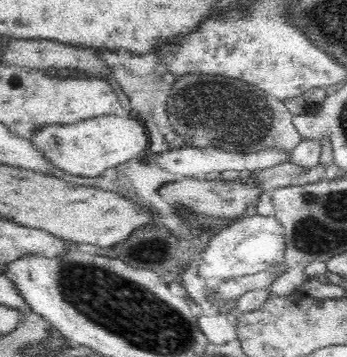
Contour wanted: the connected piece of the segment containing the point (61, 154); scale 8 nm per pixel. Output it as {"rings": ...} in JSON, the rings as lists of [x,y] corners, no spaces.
{"rings":[[[119,113],[73,124],[45,125],[33,133],[31,140],[54,166],[70,175],[82,177],[100,176],[106,169],[130,161],[149,146],[149,136],[143,122]]]}

